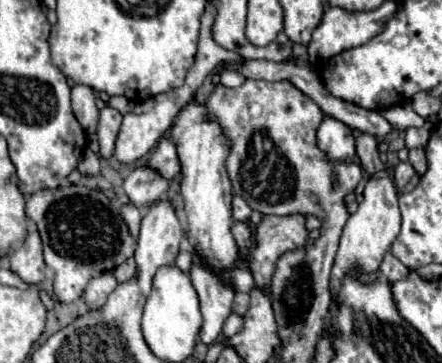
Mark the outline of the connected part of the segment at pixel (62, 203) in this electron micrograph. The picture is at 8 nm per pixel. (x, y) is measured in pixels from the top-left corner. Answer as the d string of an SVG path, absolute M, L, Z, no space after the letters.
M61 185L57 189L37 191L27 199L25 213L29 219L37 223L39 235L43 239L43 255L45 263L55 269L55 293L59 301L71 303L83 295L83 289L91 277L97 277L103 271L109 271L123 263L135 251L135 239L129 235L125 221L119 215L119 209L97 189L77 187L77 185Z

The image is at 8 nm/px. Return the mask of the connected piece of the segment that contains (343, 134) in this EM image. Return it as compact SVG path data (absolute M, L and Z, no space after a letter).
M325 117L321 127L317 129L319 149L327 155L327 159L347 159L347 163L353 163L355 159L355 139L347 125L341 121L335 121L331 117Z

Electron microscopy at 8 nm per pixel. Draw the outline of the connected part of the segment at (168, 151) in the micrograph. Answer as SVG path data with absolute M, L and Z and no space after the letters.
M163 139L157 145L155 153L147 159L147 165L159 169L159 173L163 177L167 177L167 179L175 179L179 175L179 171L181 171L181 167L179 167L179 155L175 151L175 145L171 141L167 141L167 139Z

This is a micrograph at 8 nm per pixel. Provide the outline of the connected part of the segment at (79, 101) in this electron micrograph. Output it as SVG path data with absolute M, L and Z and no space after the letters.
M75 85L71 89L71 103L73 103L73 113L77 121L81 123L81 127L87 131L87 135L93 135L97 129L97 119L99 119L93 89L87 85Z

